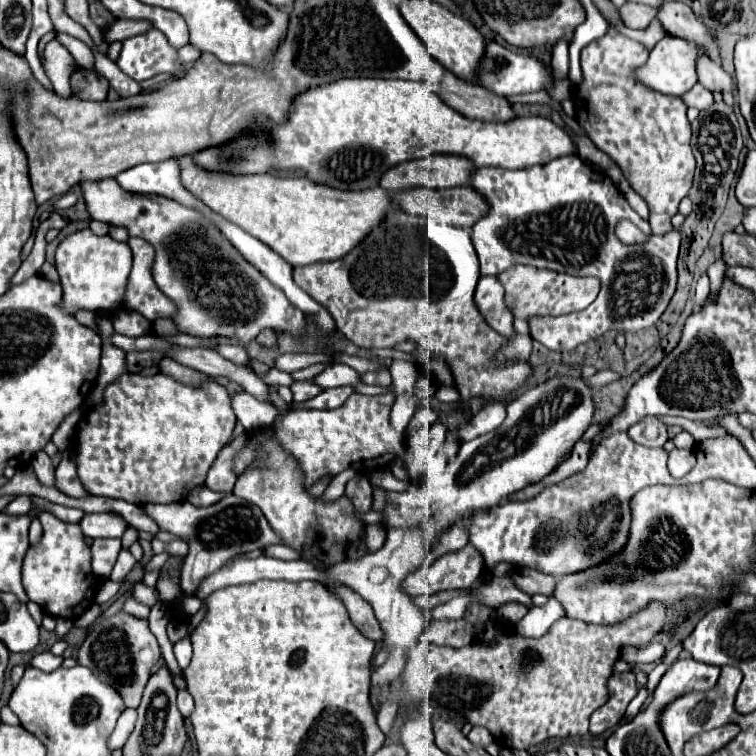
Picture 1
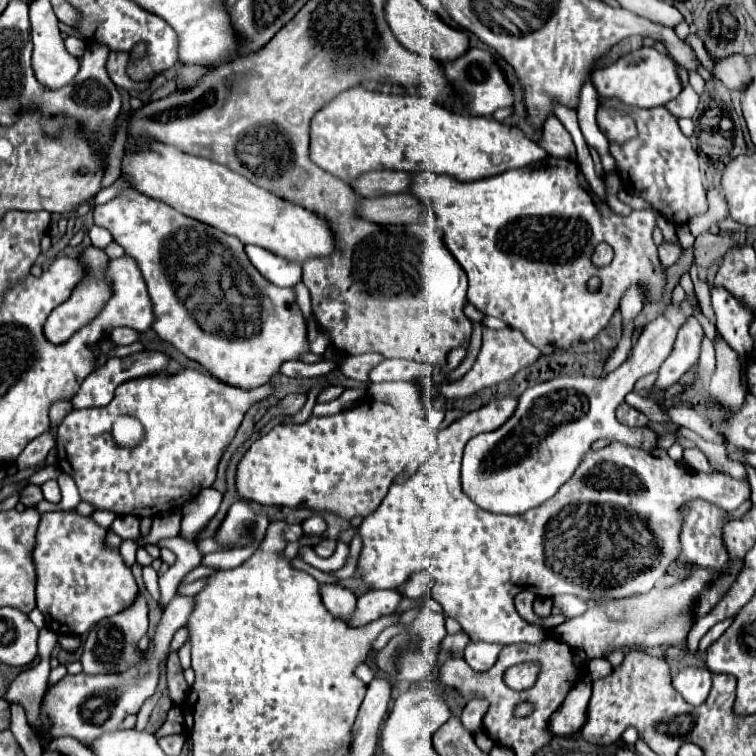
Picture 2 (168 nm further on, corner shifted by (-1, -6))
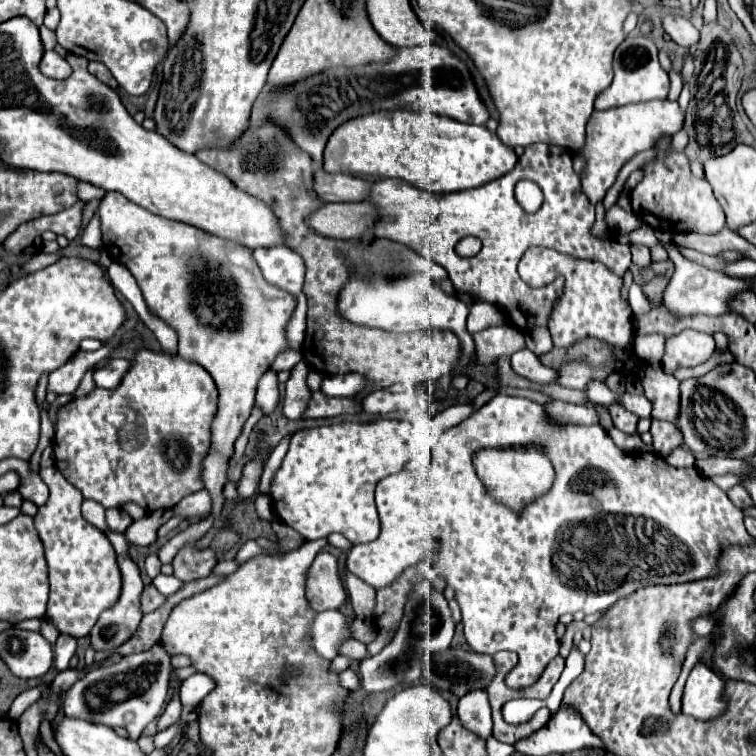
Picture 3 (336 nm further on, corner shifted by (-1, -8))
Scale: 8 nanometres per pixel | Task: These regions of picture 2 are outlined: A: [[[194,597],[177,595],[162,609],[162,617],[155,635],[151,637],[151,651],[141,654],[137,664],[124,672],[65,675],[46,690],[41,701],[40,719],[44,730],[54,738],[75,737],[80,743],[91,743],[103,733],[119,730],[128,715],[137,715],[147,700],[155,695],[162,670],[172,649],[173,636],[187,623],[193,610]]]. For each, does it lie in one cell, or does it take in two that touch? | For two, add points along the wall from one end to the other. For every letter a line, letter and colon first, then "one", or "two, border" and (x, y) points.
A: one

